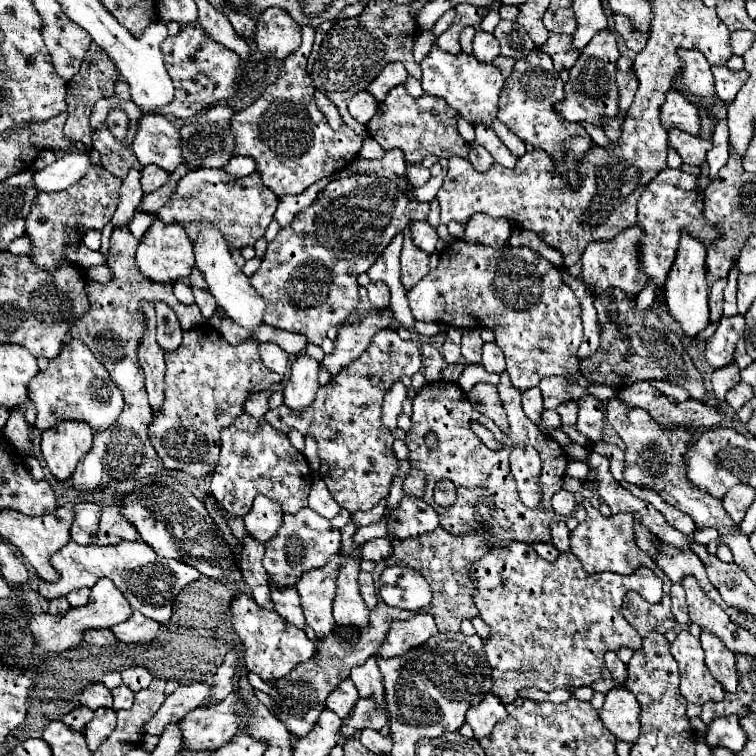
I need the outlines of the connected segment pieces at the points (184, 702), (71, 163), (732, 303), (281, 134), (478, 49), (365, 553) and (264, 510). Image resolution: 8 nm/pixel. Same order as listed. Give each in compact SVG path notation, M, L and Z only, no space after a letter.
M208 683L180 685L172 695L166 697L156 715L144 725L144 731L150 735L160 735L168 723L180 721L180 717L188 715L192 709L204 705L210 699L210 695L212 695L212 685Z
M64 153L52 165L34 173L40 191L64 191L90 171L102 171L102 163L94 163L88 153Z
M736 267L730 269L730 275L728 275L728 285L724 289L724 315L730 317L730 315L736 315L736 281L738 281L738 275L740 271Z
M304 27L302 45L284 61L278 79L264 89L256 103L232 117L232 133L236 137L234 155L254 157L264 185L270 187L278 197L298 195L312 183L346 169L358 157L362 145L362 139L346 125L338 131L332 131L316 107L316 89L306 71L312 43L314 29Z
M478 31L474 35L474 51L472 53L480 63L492 63L500 55L500 45L492 33Z
M384 537L372 539L364 545L360 545L360 561L364 561L364 559L378 561L378 559L386 559L386 555L390 555L390 541Z
M256 495L252 509L244 517L244 523L246 523L246 531L254 539L266 543L268 539L272 539L278 533L282 525L282 509L270 497Z

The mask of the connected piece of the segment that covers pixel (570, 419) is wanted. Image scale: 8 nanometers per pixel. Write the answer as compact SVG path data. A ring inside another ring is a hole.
M564 401L556 407L560 419L562 419L562 425L568 427L568 425L574 425L576 423L576 413L578 413L578 405L576 401Z

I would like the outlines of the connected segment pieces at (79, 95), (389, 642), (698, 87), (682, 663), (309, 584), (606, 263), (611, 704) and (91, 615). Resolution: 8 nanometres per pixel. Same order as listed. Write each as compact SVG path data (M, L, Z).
M92 43L90 49L88 49L86 59L82 61L80 71L68 83L68 97L66 97L66 101L68 101L68 119L66 119L66 125L64 125L64 135L70 141L82 141L86 145L86 149L90 149L92 129L88 125L88 119L90 119L92 105L102 97L112 97L116 81L118 81L118 73L116 73L116 67L112 65L112 59L104 53L104 49L100 49L96 43Z
M418 613L406 621L394 621L392 629L388 631L386 641L378 649L378 655L382 657L404 655L408 649L426 643L436 633L438 629L430 613Z
M678 49L676 53L682 61L682 67L674 75L674 89L686 97L714 97L714 77L704 53L696 49Z
M680 631L670 645L674 659L680 669L680 693L686 701L704 705L706 701L720 701L726 689L708 673L704 665L704 651L700 649L698 637L690 631Z
M342 555L332 557L324 567L302 573L296 589L308 627L312 627L318 639L332 633L336 621L332 617L332 601L336 597L336 577L342 565Z
M628 227L624 233L620 233L612 241L596 241L588 245L582 253L582 277L590 289L592 295L602 295L610 287L620 287L626 293L638 295L644 285L648 283L648 277L640 273L640 227Z
M614 687L606 693L606 701L598 715L604 727L620 741L632 745L640 735L640 705L636 697L632 697L632 691L624 687Z
M100 579L94 587L92 587L92 593L90 593L90 601L88 605L76 609L76 607L70 607L66 613L62 613L60 617L56 615L50 615L50 613L40 613L40 615L34 615L28 623L28 629L32 631L34 635L34 641L36 641L36 655L38 657L46 657L48 653L56 653L56 651L64 651L68 647L76 647L82 643L82 637L88 629L110 629L118 623L124 623L128 621L128 617L132 615L132 609L128 605L128 601L124 599L124 595L118 591L118 587L110 581L110 579Z

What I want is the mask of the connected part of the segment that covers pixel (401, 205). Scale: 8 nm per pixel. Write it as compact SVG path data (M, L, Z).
M346 177L328 183L316 203L268 243L260 269L250 277L266 301L264 323L300 333L320 345L326 331L346 323L360 303L358 275L372 267L398 231L410 221L426 219L428 211L430 203L410 201L384 177Z

